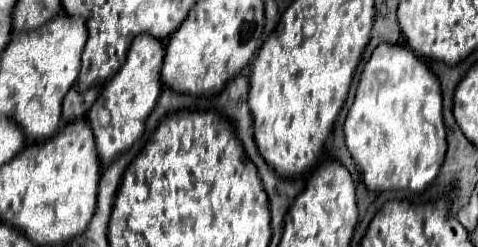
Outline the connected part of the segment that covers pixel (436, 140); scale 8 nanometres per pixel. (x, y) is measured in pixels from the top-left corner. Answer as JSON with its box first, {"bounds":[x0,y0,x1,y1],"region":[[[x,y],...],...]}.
{"bounds":[344,45,446,193],"region":[[[378,45],[362,69],[354,103],[344,121],[346,147],[362,171],[362,179],[372,191],[406,189],[422,193],[438,175],[446,153],[446,131],[442,123],[442,95],[434,71],[420,61],[406,45]]]}

